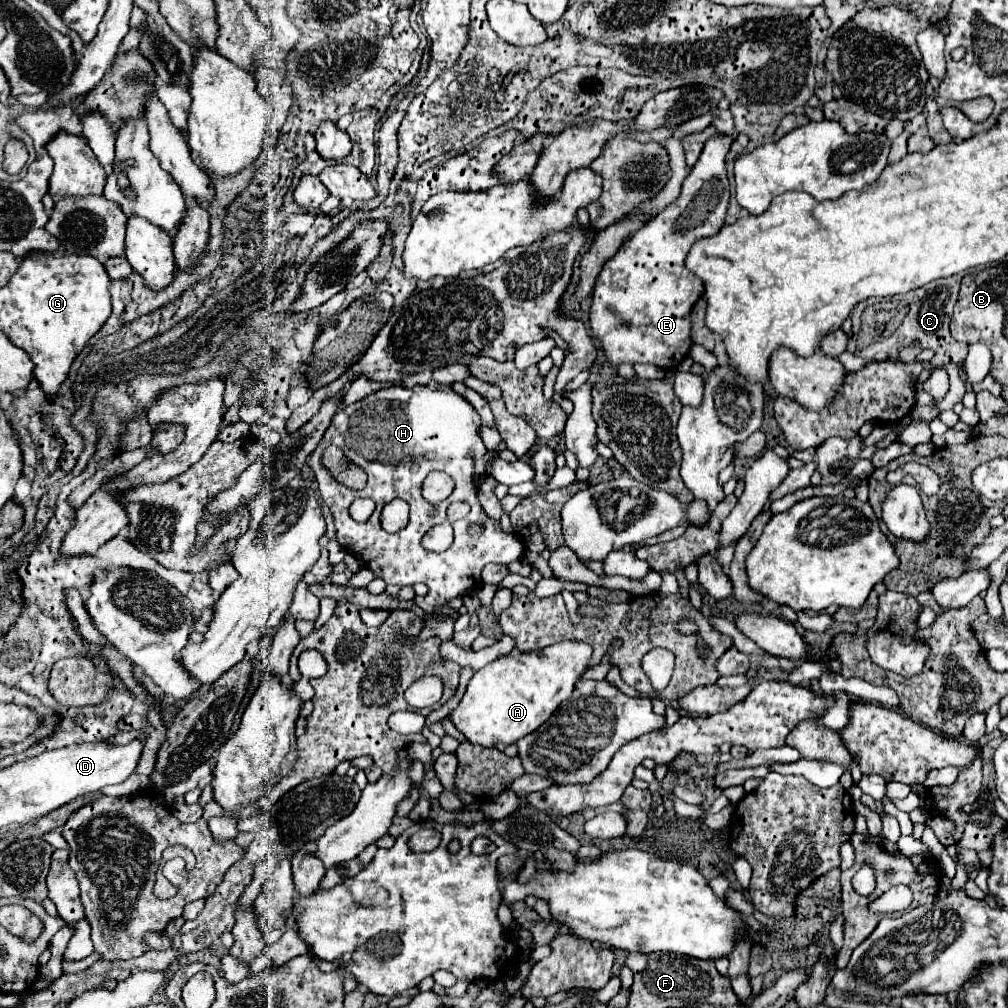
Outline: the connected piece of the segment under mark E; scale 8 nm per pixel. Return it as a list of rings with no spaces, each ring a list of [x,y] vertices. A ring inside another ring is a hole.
[[[726,135],[708,139],[700,159],[696,161],[696,165],[684,179],[678,199],[670,203],[654,219],[650,219],[638,233],[634,233],[630,241],[622,245],[622,249],[618,249],[614,257],[610,257],[604,263],[604,269],[600,271],[594,285],[592,307],[590,307],[590,329],[592,329],[592,335],[600,341],[600,347],[604,349],[604,357],[610,363],[610,367],[620,367],[622,363],[632,363],[632,365],[648,363],[658,369],[670,371],[678,367],[680,361],[688,355],[692,347],[690,311],[694,303],[702,297],[704,285],[698,277],[694,277],[684,267],[684,259],[698,239],[712,237],[724,225],[728,199],[730,199],[728,179],[726,179],[726,153],[732,141],[734,139]]]

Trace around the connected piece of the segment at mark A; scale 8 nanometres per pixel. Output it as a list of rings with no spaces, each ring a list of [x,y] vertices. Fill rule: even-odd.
[[[560,641],[542,651],[510,653],[476,671],[458,707],[450,713],[454,725],[482,747],[510,745],[538,729],[574,691],[576,681],[590,669],[592,649],[584,641]]]

